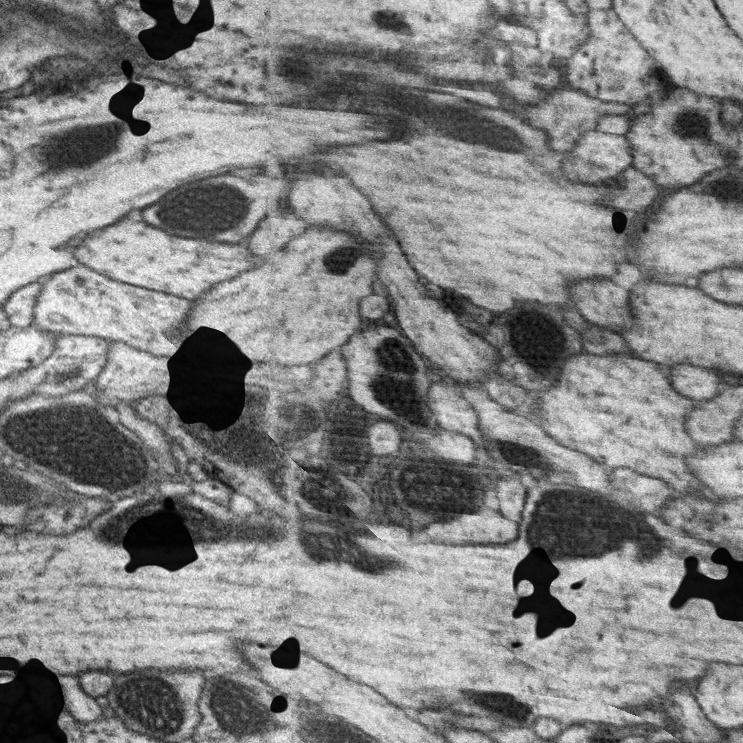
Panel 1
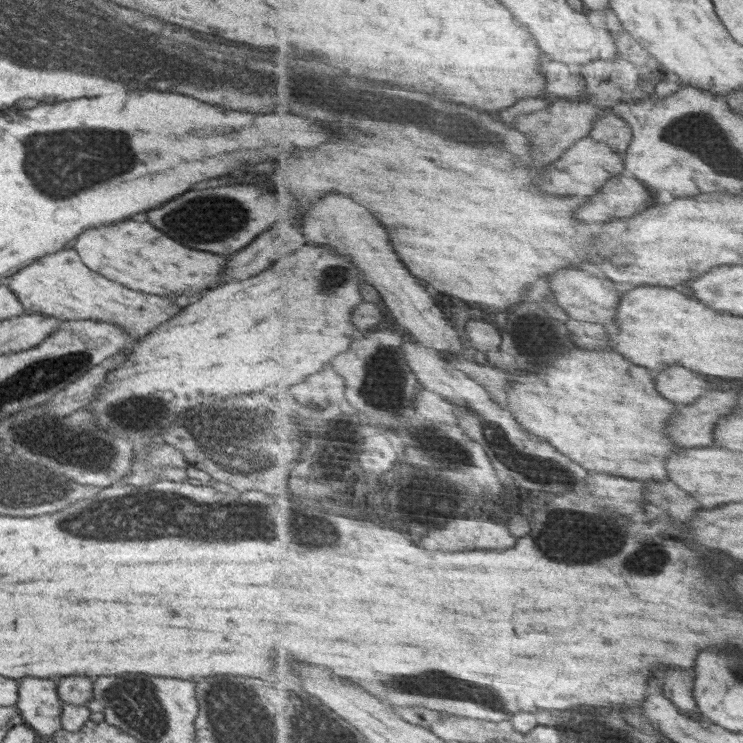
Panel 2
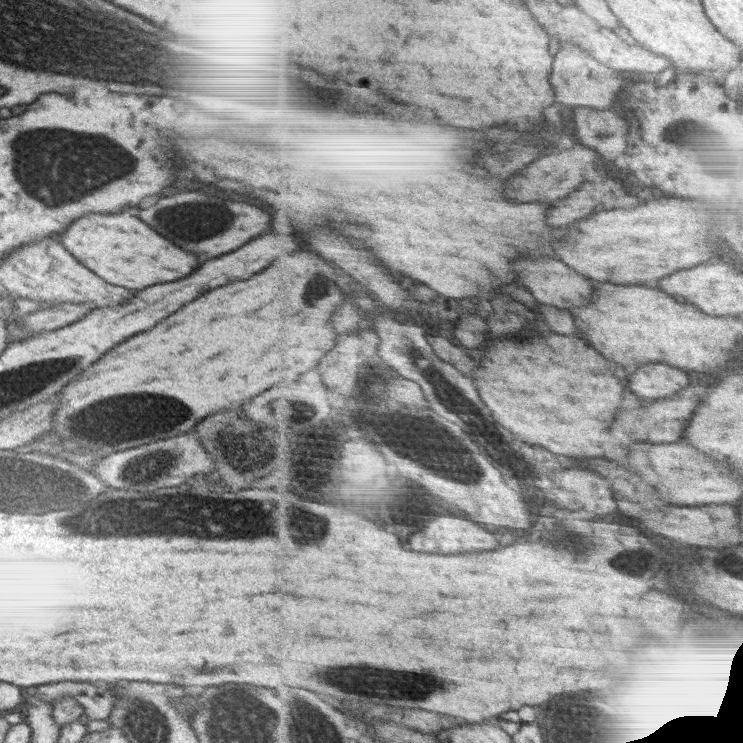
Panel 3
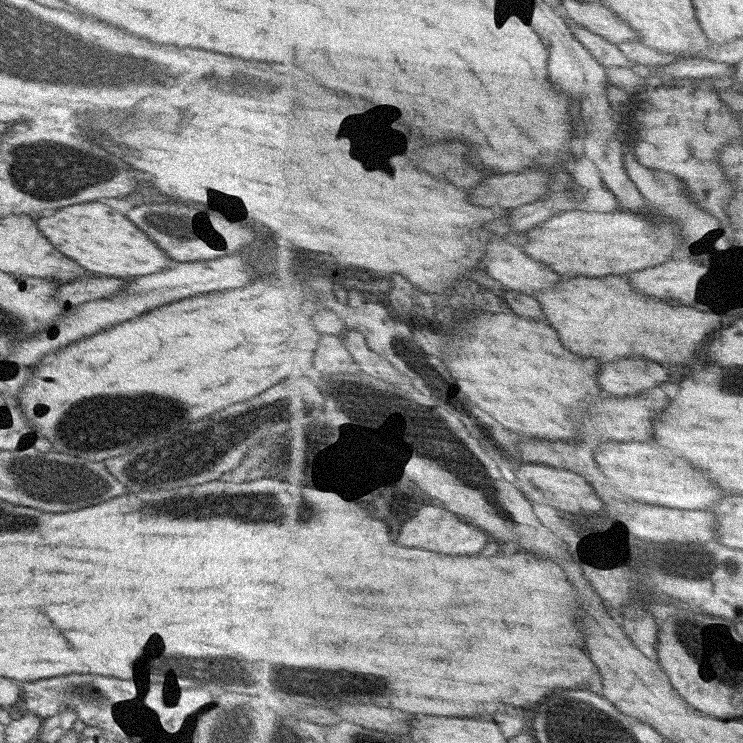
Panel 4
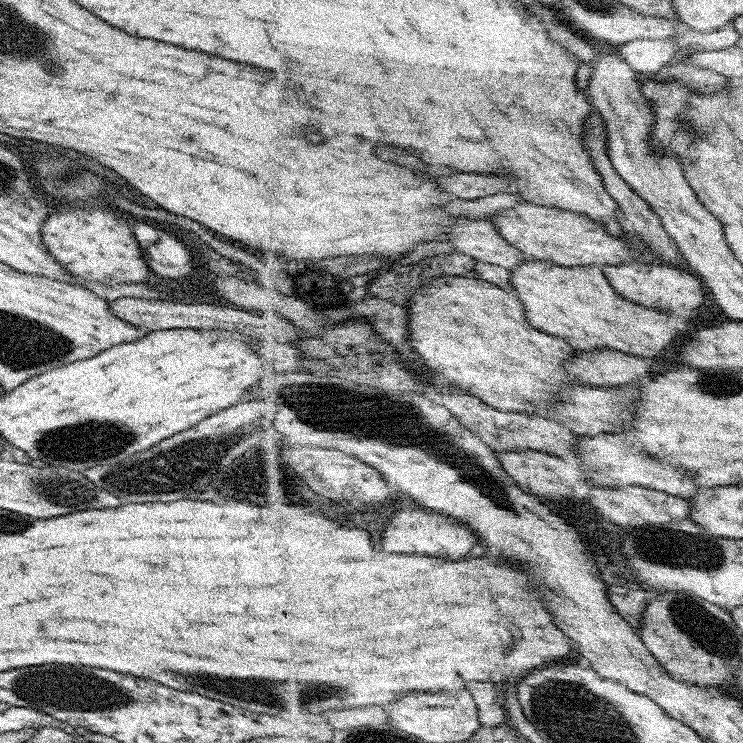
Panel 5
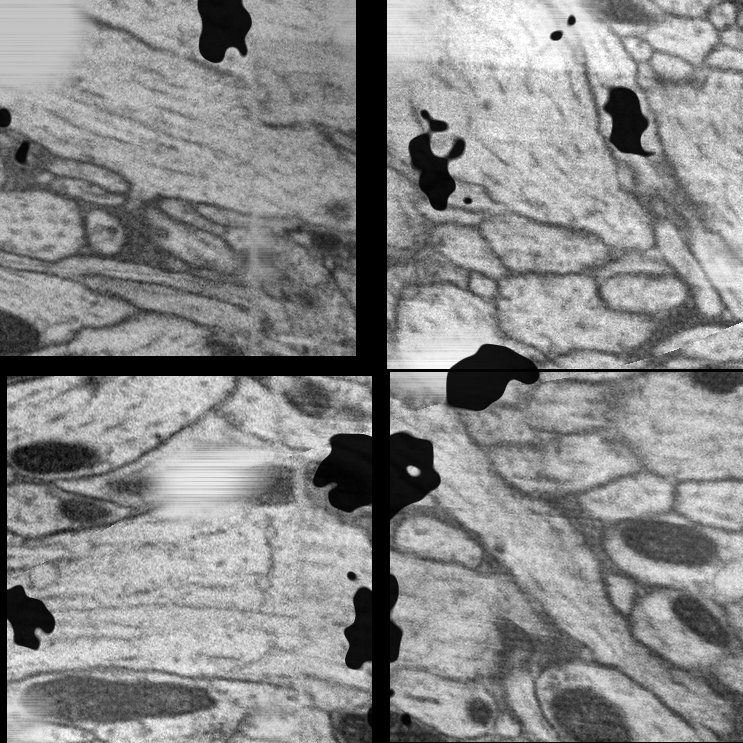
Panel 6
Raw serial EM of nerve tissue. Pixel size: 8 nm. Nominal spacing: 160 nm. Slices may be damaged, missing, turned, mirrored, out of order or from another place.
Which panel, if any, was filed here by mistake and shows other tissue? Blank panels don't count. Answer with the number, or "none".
none

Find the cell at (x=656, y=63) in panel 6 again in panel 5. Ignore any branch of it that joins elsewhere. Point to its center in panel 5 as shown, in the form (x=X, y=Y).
(x=695, y=77)

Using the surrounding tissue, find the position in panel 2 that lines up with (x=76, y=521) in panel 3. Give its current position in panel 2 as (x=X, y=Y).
(x=76, y=521)

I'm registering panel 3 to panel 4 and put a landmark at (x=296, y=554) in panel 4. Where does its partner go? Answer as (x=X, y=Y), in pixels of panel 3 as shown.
(x=294, y=560)

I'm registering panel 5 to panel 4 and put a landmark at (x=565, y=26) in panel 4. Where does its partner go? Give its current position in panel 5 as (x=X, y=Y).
(x=567, y=24)

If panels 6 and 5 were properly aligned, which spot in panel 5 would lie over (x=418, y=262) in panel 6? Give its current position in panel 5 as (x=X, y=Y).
(x=403, y=254)

